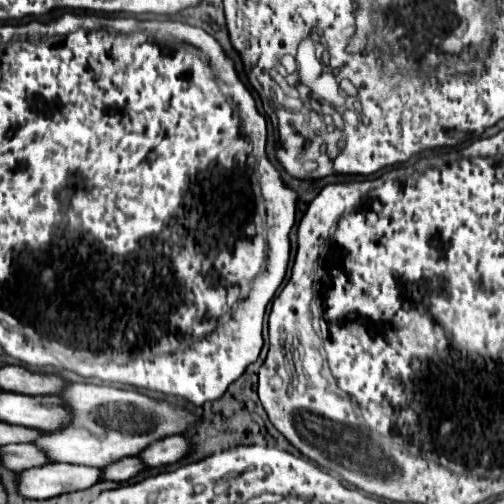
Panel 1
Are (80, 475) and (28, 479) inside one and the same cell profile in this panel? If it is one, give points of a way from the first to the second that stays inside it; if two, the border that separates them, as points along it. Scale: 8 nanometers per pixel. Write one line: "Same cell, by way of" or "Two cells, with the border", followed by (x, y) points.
Same cell, by way of (54, 474)

